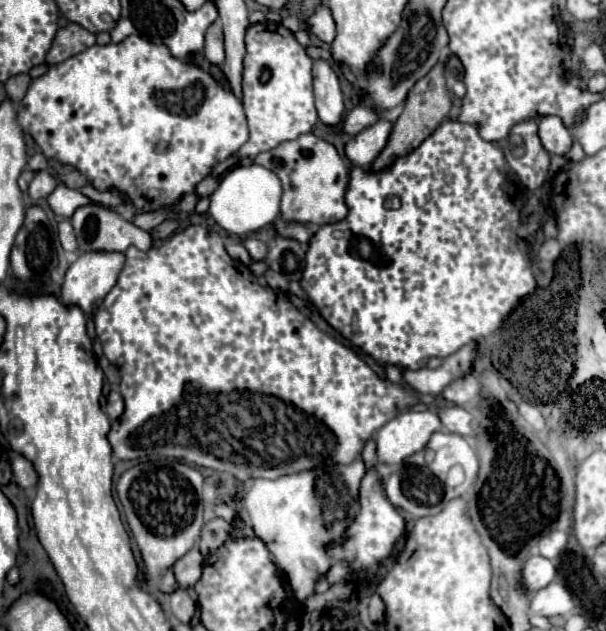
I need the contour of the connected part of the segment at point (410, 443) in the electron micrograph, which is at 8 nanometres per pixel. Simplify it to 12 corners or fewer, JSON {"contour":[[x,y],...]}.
{"contour":[[400,412],[376,432],[388,466],[422,450],[442,430],[436,412]]}

